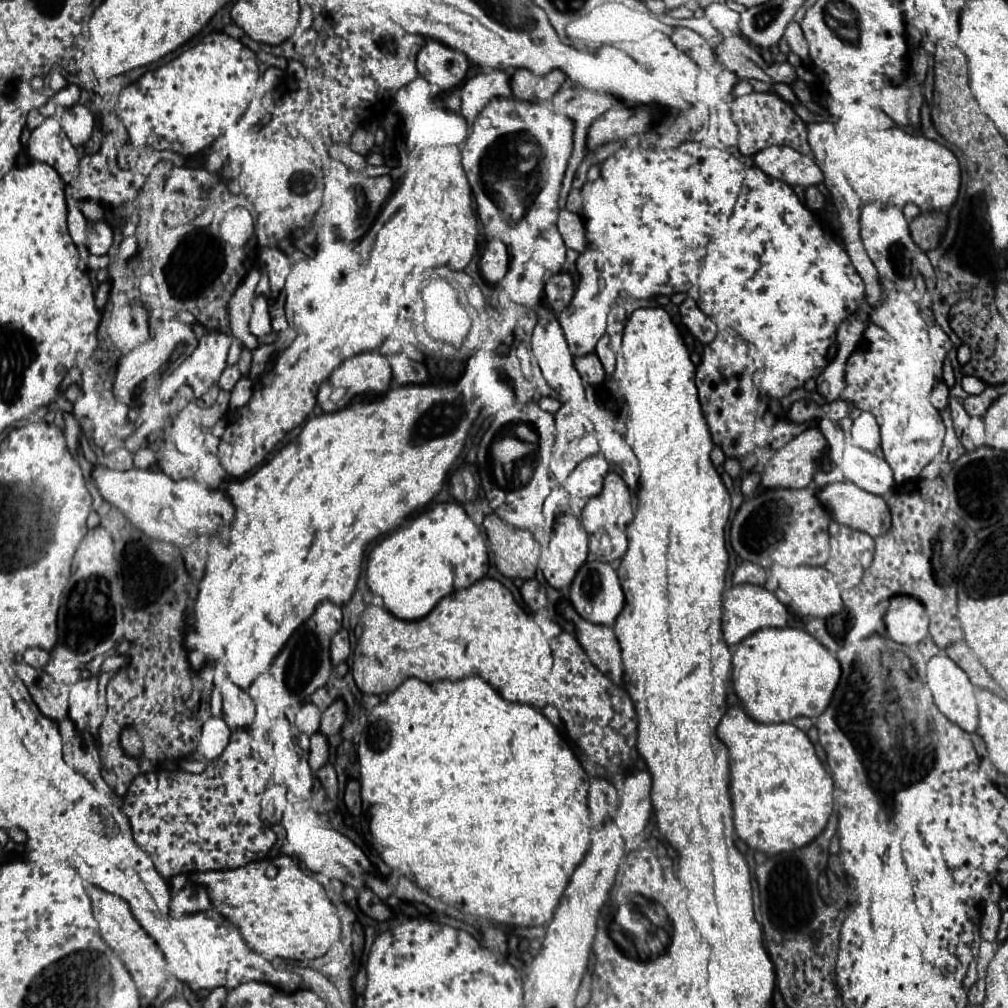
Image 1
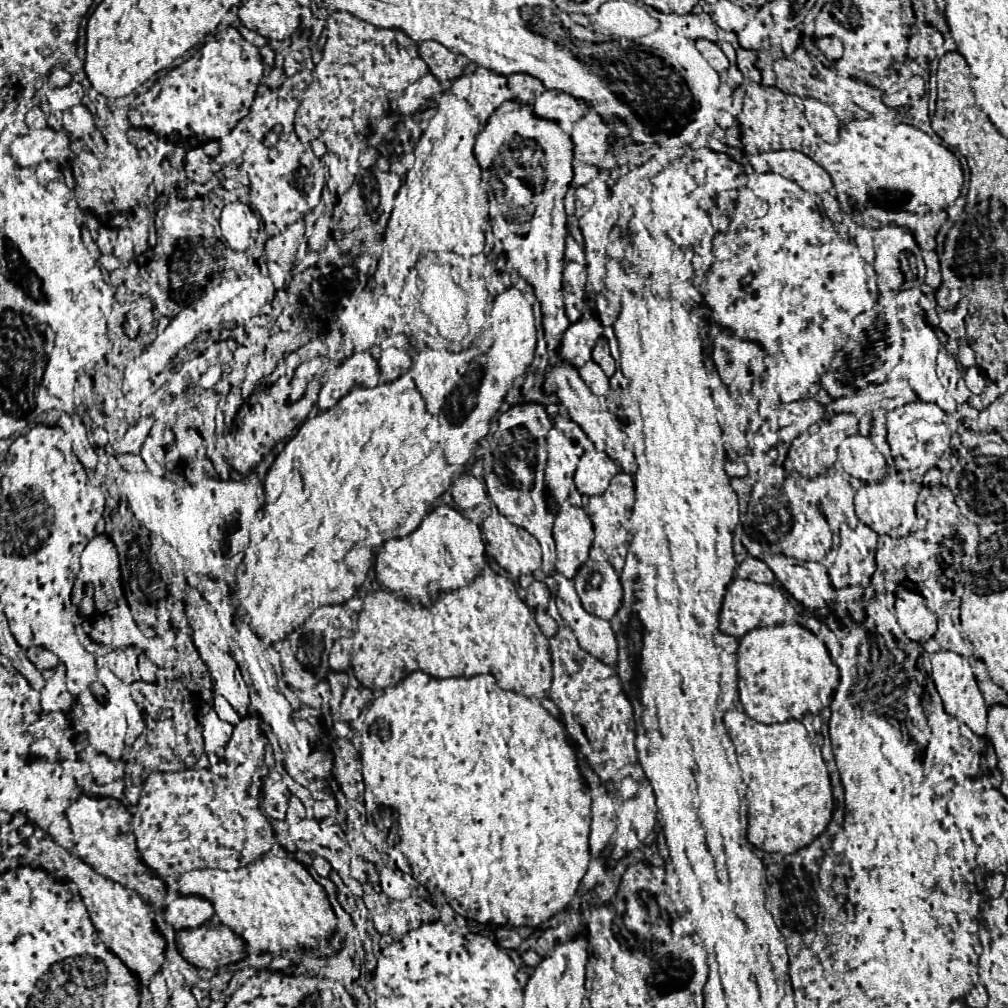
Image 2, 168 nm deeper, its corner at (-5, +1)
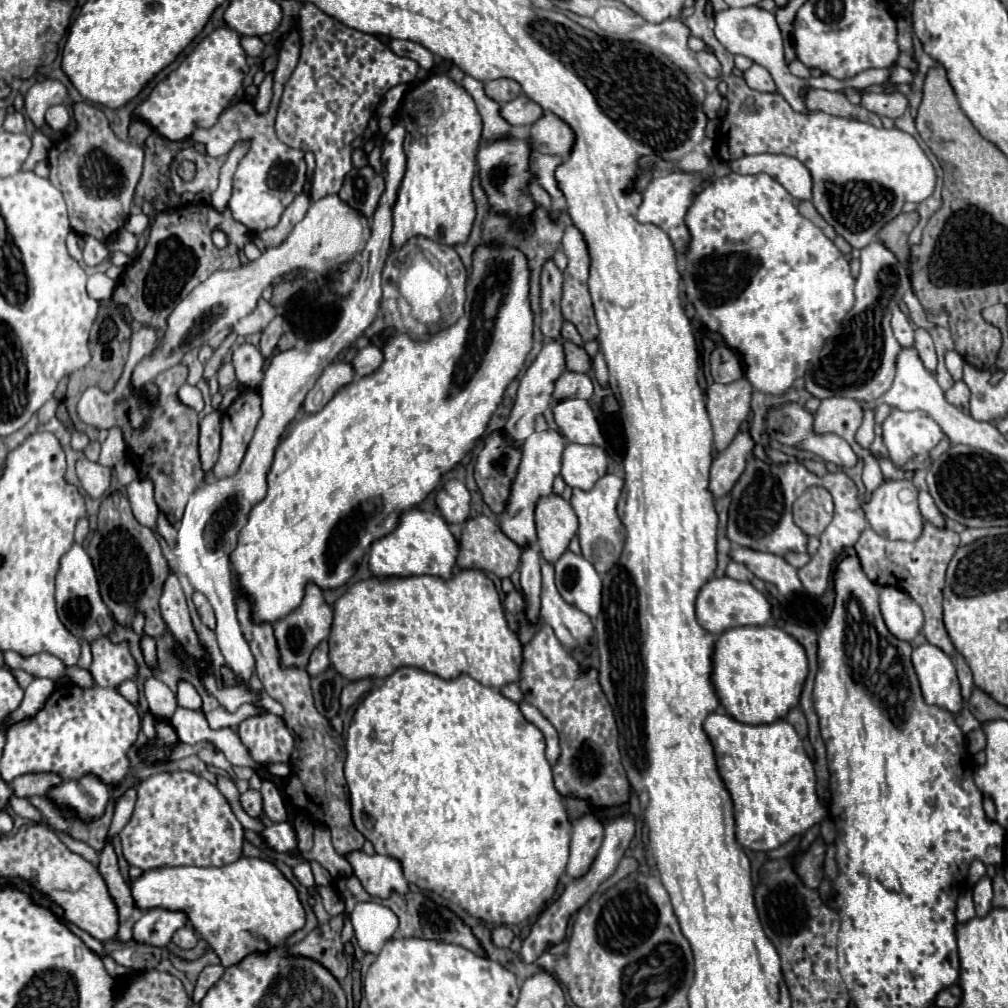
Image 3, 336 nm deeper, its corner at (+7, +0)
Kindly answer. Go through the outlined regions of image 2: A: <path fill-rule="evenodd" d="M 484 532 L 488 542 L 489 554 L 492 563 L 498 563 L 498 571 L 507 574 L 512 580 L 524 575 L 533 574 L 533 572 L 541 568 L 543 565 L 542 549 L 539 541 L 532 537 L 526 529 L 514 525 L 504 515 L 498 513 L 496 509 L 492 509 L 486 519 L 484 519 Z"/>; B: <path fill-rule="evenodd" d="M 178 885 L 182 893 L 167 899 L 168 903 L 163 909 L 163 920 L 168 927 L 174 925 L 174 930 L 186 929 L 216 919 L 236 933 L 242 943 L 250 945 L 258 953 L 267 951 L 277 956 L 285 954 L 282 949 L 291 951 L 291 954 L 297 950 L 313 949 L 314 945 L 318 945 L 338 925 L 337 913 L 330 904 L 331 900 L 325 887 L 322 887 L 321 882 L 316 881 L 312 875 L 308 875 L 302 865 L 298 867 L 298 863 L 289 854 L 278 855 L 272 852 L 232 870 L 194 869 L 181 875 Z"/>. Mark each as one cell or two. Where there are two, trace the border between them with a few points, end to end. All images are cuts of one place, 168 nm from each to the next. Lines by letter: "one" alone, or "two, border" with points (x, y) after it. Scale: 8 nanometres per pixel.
A: one
B: two, border (182, 893), (191, 892), (204, 898), (213, 907), (215, 918)

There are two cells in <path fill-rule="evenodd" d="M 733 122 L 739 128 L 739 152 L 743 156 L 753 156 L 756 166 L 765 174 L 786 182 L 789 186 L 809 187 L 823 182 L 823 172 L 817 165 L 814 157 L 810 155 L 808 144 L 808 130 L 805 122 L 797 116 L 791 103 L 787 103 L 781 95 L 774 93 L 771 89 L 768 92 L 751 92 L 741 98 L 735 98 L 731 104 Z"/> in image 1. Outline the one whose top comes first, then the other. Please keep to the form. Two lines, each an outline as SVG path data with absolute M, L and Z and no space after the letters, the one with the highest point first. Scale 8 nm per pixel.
M751 92L741 98L735 98L731 104L733 122L739 128L739 152L743 156L753 156L769 146L789 146L800 154L810 155L808 130L805 122L797 116L791 103L787 103L781 95L768 92Z
M769 146L754 154L753 162L771 178L792 187L809 187L823 182L823 172L814 157L800 154L789 146Z

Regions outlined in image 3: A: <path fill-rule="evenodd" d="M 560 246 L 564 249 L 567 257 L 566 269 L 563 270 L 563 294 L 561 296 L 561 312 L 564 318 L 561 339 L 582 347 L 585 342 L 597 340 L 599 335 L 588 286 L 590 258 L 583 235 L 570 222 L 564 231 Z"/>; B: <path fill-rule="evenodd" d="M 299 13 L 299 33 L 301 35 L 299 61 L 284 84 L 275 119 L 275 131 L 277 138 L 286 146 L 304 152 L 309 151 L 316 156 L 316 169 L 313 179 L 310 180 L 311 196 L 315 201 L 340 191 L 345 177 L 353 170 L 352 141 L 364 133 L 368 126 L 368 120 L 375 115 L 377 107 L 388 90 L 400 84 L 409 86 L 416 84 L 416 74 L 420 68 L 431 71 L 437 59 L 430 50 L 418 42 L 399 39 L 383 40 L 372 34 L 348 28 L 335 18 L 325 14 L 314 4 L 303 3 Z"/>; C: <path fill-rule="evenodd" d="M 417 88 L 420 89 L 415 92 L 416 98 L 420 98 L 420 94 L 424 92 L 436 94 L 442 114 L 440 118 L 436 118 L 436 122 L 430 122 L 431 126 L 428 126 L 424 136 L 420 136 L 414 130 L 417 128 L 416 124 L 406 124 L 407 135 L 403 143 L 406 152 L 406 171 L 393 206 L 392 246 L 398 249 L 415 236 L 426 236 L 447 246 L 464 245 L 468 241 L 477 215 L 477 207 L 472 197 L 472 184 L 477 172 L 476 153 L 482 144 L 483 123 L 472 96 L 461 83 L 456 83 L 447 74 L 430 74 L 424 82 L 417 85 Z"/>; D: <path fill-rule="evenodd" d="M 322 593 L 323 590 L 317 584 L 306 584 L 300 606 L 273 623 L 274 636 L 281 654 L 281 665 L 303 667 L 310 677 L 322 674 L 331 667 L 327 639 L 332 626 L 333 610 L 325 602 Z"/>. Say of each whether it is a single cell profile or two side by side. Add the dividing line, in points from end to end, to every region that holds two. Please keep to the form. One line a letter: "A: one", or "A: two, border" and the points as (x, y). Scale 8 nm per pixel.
A: two, border (564, 321), (569, 321), (579, 336), (585, 341)
B: two, border (386, 40), (386, 44), (393, 51), (413, 59), (420, 67)
C: one
D: two, border (326, 639), (309, 654), (304, 667)

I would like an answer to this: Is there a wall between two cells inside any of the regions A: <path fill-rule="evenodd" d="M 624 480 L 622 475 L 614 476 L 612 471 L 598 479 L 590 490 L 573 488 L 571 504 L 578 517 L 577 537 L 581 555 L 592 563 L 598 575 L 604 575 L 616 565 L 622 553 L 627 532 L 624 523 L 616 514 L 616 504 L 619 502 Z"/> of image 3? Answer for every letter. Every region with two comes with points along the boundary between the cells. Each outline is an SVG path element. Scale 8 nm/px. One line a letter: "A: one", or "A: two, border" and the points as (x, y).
A: one

